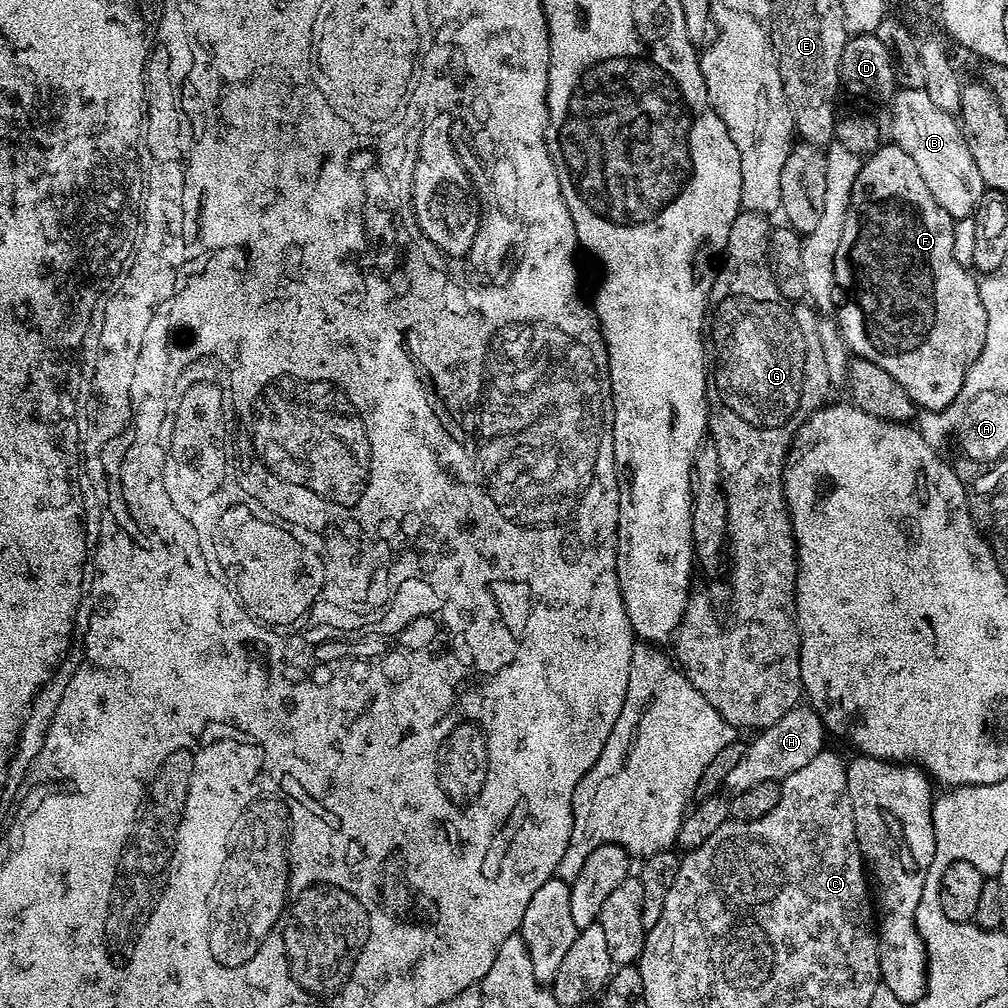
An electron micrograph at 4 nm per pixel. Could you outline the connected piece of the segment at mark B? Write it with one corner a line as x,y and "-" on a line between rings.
900,88
892,97
890,107
892,107
891,143
897,144
899,148
906,150
906,154
910,154
910,158
914,158
918,171
922,173
922,182
926,182
930,194
934,194
934,202
938,202
938,206
942,206
942,210
946,210
946,214
950,214
953,221
972,216
986,189
982,182
982,174
978,174
978,165
970,155
970,146
966,146
966,138
962,134
957,117
934,106
934,102
930,102
930,94
926,94
923,88

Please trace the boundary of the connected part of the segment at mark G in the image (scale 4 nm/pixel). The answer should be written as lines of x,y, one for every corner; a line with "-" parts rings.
741,210
739,214
734,218
734,222
730,226
730,238
726,242
722,253
722,261
724,265
718,268
712,281
712,293
708,295
707,307
710,309
710,327
707,329
706,336
710,341
710,359
706,364
706,371
708,374
708,432
710,433
710,443
718,450
718,462
722,462
722,482
724,483
724,493
726,494
726,506
728,507
728,539
726,541
726,552
730,557
730,564
732,560
732,617
729,620
720,620
720,616
716,613
716,608
707,600
704,596
696,596
696,594
689,595
688,605
684,611
684,617
682,622
676,627
676,634
674,637
674,645
676,644
676,656
674,655
675,663
678,665
681,672
683,672
685,678
691,682
703,698
706,698
710,705
714,706
718,714
726,720
726,722
733,725
737,730
743,730
743,728
752,728
751,730
763,730
774,726
774,722
778,722
778,718
782,718
782,714
786,714
790,709
797,707
802,700
802,689
804,683
802,682
802,666
800,665
800,631
796,625
796,538
792,534
792,519
788,513
788,503
784,497
784,460
788,457
788,448
792,444
792,439
796,436
796,432
807,420
809,420
815,412
829,399
828,391
830,391
830,385
828,383
828,375
826,374
826,357
822,354
822,341
818,338
818,316
815,311
807,303
796,302
782,298
782,294
778,290
776,285
776,277
770,267
770,261
768,259
768,238
770,235
770,223
768,224
769,217
763,212
750,212
747,210

